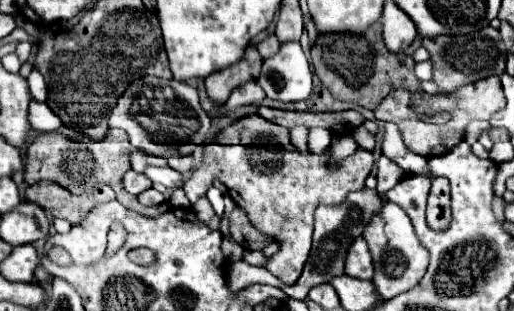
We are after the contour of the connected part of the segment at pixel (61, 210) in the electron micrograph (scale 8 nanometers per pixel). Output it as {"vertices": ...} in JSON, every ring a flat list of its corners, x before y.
{"vertices":[[38,181,38,185,30,185,24,193,28,201,36,201,42,209,46,209,52,217,62,217,70,223,78,223,86,213,104,201,114,199,114,191,108,185,98,185,90,193,74,195,68,189,62,189,60,185,54,185,50,181]]}

